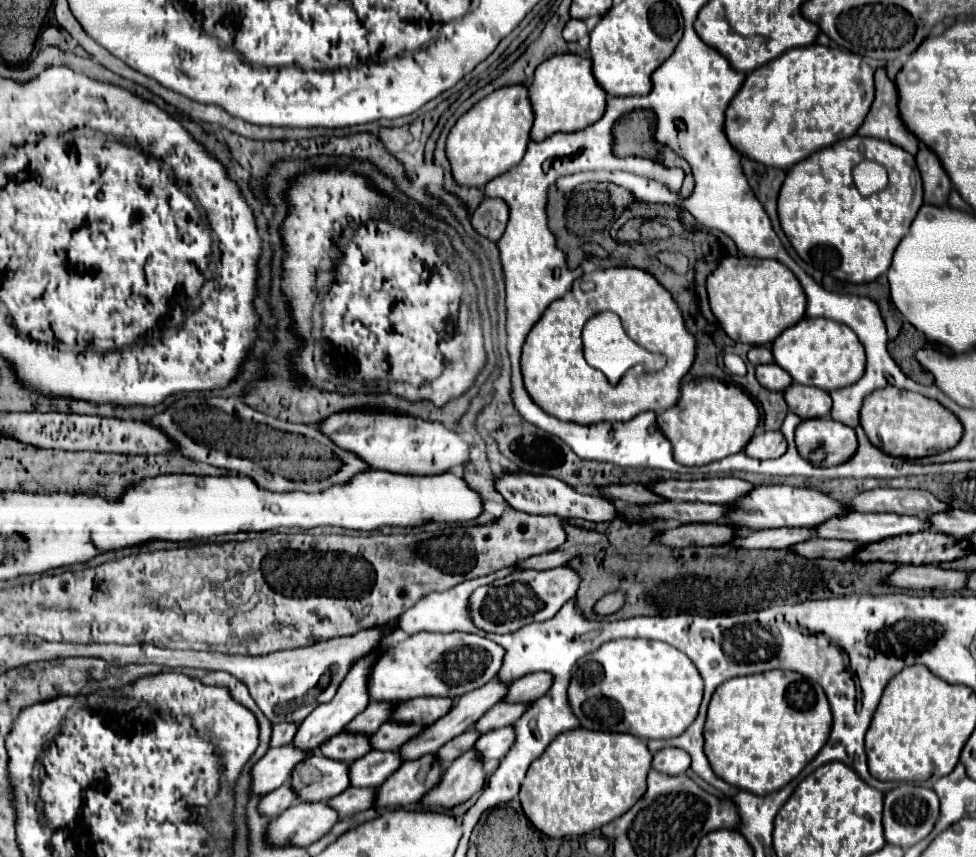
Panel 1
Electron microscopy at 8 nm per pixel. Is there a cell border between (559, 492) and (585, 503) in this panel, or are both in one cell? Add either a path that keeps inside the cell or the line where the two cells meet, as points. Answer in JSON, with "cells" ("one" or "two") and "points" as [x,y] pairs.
{"cells":"one","points":[[566,496]]}

